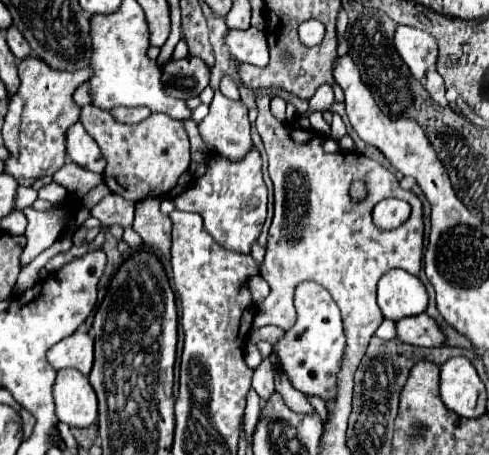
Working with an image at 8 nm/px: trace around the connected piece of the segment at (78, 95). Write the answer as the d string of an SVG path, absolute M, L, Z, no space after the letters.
M88 82L83 83L77 88L73 98L74 101L80 105L80 107L84 107L84 105L92 103L90 96L90 86Z

